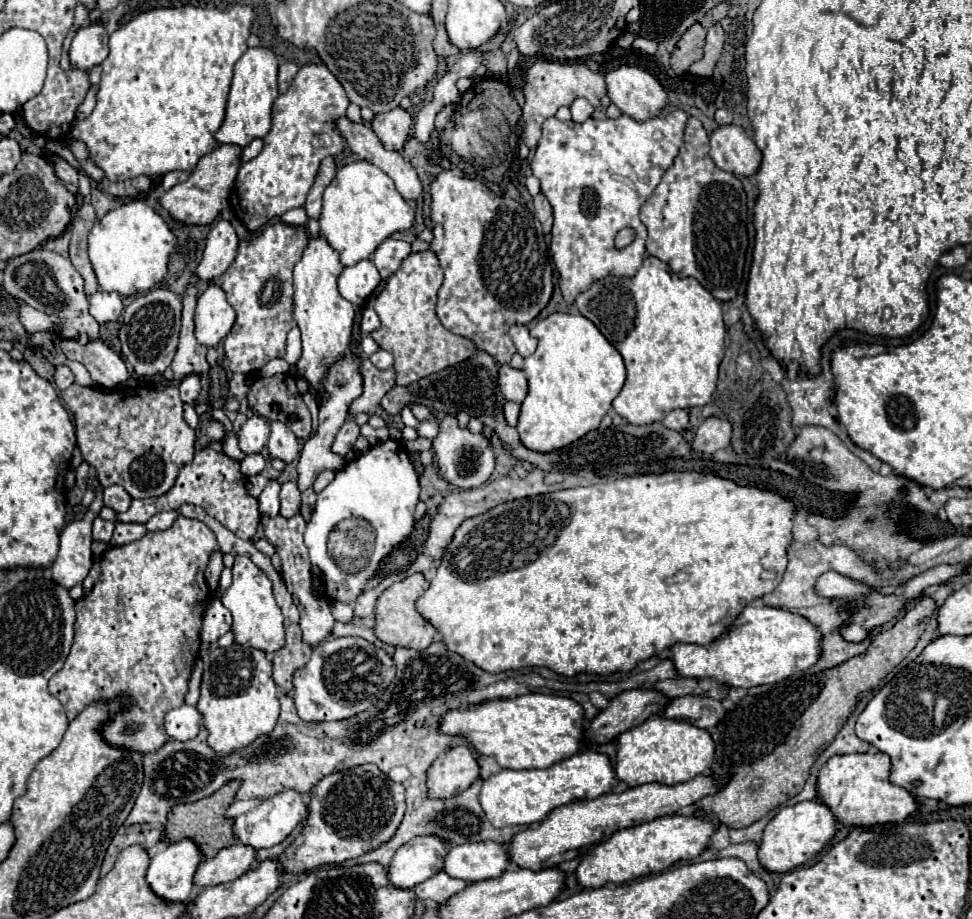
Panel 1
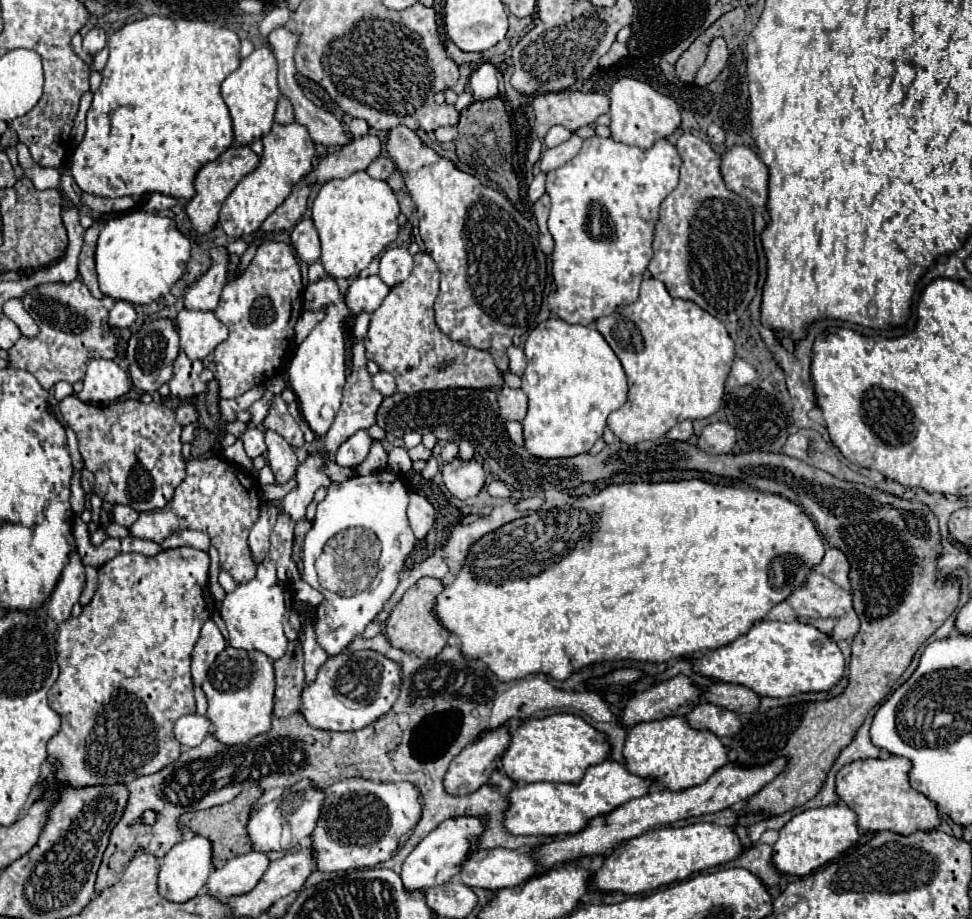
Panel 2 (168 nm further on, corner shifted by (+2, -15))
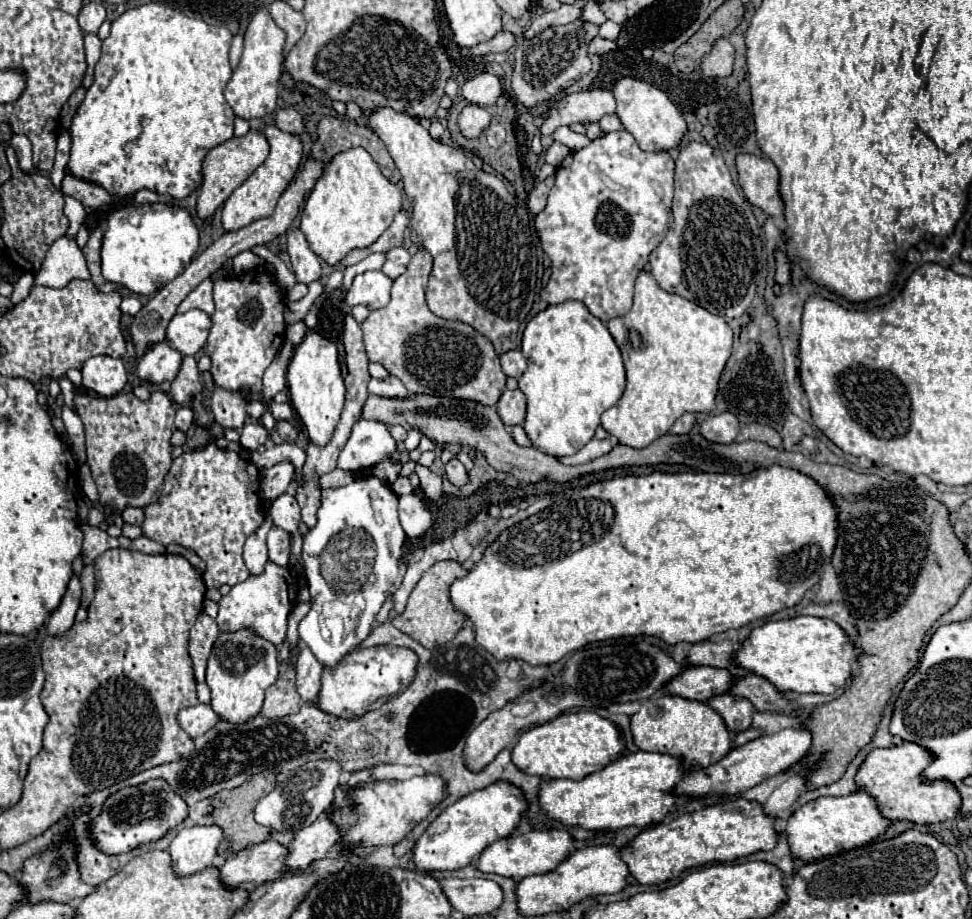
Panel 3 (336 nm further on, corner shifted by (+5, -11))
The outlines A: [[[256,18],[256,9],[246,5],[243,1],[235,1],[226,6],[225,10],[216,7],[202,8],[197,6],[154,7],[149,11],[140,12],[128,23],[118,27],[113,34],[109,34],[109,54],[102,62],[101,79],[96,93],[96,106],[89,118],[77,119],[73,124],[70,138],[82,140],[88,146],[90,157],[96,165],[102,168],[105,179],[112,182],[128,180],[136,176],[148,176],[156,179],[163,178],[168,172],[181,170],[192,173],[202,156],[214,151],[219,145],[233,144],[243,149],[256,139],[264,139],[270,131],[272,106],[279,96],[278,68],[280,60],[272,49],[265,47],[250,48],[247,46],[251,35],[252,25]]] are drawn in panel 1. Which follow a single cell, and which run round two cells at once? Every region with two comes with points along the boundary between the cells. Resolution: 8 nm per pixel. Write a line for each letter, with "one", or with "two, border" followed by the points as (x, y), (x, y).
A: two, border (248, 46), (233, 66), (224, 117), (213, 134), (213, 137), (219, 144)

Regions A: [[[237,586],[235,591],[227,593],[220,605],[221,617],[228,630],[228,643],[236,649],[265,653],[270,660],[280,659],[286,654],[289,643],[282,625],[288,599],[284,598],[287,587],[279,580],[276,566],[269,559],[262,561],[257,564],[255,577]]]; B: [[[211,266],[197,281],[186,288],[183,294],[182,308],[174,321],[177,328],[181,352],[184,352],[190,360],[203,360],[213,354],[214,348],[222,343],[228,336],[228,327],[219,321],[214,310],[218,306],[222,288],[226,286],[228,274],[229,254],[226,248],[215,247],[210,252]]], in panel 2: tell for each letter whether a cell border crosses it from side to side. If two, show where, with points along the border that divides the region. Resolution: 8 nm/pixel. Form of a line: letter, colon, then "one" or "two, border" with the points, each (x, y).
A: one
B: two, border (184, 308), (198, 310), (212, 311)

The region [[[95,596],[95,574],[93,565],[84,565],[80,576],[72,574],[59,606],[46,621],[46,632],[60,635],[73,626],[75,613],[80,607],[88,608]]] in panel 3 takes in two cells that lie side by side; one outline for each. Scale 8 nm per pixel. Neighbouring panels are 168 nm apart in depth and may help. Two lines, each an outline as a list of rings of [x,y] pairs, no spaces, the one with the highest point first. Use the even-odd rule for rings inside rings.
[[[84,565],[80,571],[80,583],[82,587],[82,597],[80,607],[88,608],[95,596],[95,574],[93,565]]]
[[[72,574],[65,594],[59,606],[53,610],[51,616],[48,617],[46,621],[46,632],[50,635],[60,635],[67,629],[73,626],[73,623],[76,621],[75,613],[77,609],[80,608],[80,599],[82,597],[82,587],[80,583],[80,576]]]

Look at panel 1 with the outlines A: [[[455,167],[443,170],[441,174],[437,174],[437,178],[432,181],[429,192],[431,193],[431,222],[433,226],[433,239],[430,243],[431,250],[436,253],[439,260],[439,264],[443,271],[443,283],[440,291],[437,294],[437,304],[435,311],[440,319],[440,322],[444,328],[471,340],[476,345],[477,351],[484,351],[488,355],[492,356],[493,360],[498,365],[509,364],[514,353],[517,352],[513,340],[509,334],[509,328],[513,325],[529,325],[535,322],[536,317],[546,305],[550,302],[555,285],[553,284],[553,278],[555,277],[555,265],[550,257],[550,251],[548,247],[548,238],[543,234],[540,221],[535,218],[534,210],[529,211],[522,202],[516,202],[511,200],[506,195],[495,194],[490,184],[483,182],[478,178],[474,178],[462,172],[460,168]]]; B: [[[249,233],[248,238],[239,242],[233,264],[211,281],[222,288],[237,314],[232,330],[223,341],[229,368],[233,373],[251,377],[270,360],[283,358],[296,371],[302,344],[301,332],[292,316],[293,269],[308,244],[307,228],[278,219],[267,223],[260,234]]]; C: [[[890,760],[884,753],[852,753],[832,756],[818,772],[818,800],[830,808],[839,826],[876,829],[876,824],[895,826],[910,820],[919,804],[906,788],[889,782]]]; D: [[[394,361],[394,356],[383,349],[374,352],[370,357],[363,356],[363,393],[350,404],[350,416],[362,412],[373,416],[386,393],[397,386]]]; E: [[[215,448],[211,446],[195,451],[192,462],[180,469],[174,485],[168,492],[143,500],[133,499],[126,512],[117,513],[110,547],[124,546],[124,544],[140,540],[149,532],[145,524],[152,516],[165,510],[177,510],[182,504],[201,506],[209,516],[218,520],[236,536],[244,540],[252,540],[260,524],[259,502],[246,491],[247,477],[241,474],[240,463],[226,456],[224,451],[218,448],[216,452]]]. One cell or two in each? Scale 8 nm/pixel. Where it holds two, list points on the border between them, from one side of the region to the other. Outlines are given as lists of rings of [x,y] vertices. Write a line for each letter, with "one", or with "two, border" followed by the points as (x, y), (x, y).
A: one
B: two, border (294, 327), (286, 334), (285, 358)
C: one
D: two, border (369, 357), (381, 369), (392, 367)
E: two, border (116, 523), (121, 521), (144, 524)

